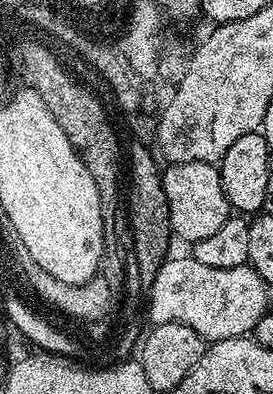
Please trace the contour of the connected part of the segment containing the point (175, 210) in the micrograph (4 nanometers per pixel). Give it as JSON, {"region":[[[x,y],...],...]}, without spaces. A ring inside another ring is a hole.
{"region":[[[172,162],[162,171],[166,199],[169,202],[171,232],[186,244],[205,240],[221,229],[233,211],[221,184],[219,167],[213,162]],[[168,169],[168,170],[167,170]]]}

